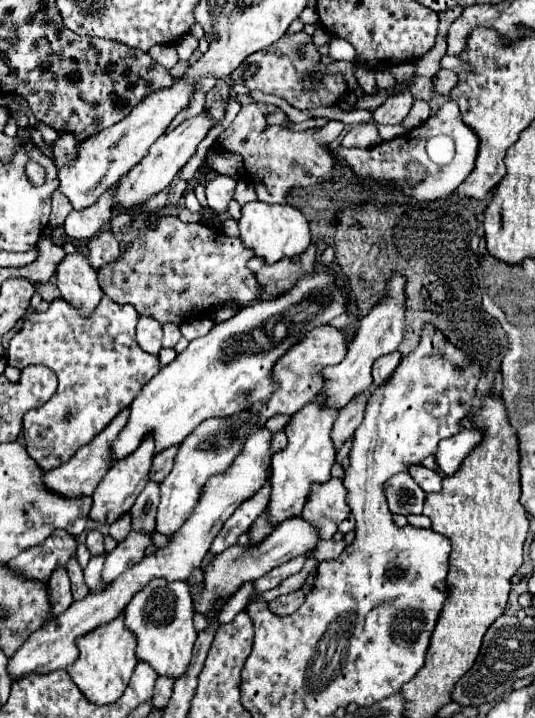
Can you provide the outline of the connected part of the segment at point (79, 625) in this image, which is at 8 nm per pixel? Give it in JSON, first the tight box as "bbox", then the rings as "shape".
{"bbox":[9,428,273,678],"shape":[[[261,428],[259,432],[251,434],[245,444],[243,444],[243,452],[239,452],[239,456],[235,458],[235,464],[231,464],[231,468],[227,468],[227,472],[221,472],[221,476],[213,476],[211,482],[207,482],[207,488],[203,488],[203,496],[199,498],[199,504],[195,504],[195,508],[191,510],[191,516],[183,522],[183,526],[171,534],[167,546],[159,548],[155,554],[145,556],[139,564],[135,564],[135,568],[129,568],[127,572],[123,572],[117,580],[113,580],[109,584],[107,590],[97,592],[97,594],[87,594],[83,600],[73,602],[63,614],[55,616],[55,620],[51,620],[51,624],[47,628],[39,628],[37,632],[33,632],[23,646],[15,652],[15,656],[9,660],[9,674],[11,678],[19,678],[23,674],[49,674],[53,670],[61,670],[67,668],[69,664],[73,664],[77,660],[77,638],[89,634],[91,630],[109,624],[111,620],[115,620],[131,602],[131,598],[135,596],[135,592],[143,590],[151,580],[155,578],[163,578],[167,582],[175,582],[175,580],[187,580],[191,576],[191,572],[195,568],[201,566],[203,556],[207,554],[211,542],[215,540],[215,536],[219,534],[219,530],[223,528],[223,524],[227,522],[227,518],[235,512],[235,508],[239,508],[239,504],[243,504],[243,500],[249,500],[255,492],[259,492],[259,488],[265,484],[267,480],[267,464],[271,458],[271,440],[273,440],[273,432],[267,432],[267,428]]]}

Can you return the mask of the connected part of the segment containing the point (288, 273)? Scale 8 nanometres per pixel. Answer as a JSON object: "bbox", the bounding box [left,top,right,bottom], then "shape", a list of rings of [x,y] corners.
{"bbox":[255,244,315,300],"shape":[[[311,244],[301,256],[295,258],[283,258],[277,264],[269,264],[261,270],[257,270],[255,278],[261,284],[261,300],[271,300],[275,296],[281,296],[283,292],[289,292],[293,284],[297,284],[299,276],[311,274],[315,266],[315,246]]]}

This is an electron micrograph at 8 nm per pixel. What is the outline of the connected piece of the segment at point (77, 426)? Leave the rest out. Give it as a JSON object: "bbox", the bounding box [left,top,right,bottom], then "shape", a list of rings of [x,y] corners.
{"bbox":[7,296,159,472],"shape":[[[103,296],[93,316],[81,318],[79,312],[65,300],[55,300],[45,312],[33,312],[25,316],[23,328],[11,338],[7,350],[7,364],[13,368],[25,368],[29,364],[45,364],[53,368],[59,378],[59,386],[49,402],[43,408],[29,410],[23,416],[23,436],[29,456],[37,466],[47,472],[59,464],[65,464],[87,440],[93,440],[121,410],[125,410],[135,394],[159,372],[159,360],[153,354],[147,354],[139,348],[135,340],[135,324],[139,314],[129,304],[117,304],[111,298]]]}

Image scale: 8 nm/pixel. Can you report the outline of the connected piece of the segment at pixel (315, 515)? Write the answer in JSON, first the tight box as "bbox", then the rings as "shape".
{"bbox":[303,478,351,540],"shape":[[[331,478],[327,484],[313,486],[313,492],[303,508],[303,516],[309,520],[309,524],[313,524],[321,540],[331,540],[337,532],[337,526],[349,516],[351,510],[345,494],[347,490],[337,478]]]}

